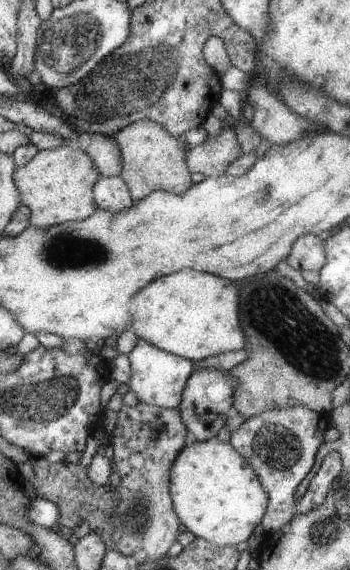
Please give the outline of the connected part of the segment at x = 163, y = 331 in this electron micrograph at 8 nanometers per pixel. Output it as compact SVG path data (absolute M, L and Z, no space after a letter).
M192 269L160 277L134 295L130 331L162 351L190 359L194 365L214 355L242 351L238 289L228 279Z

